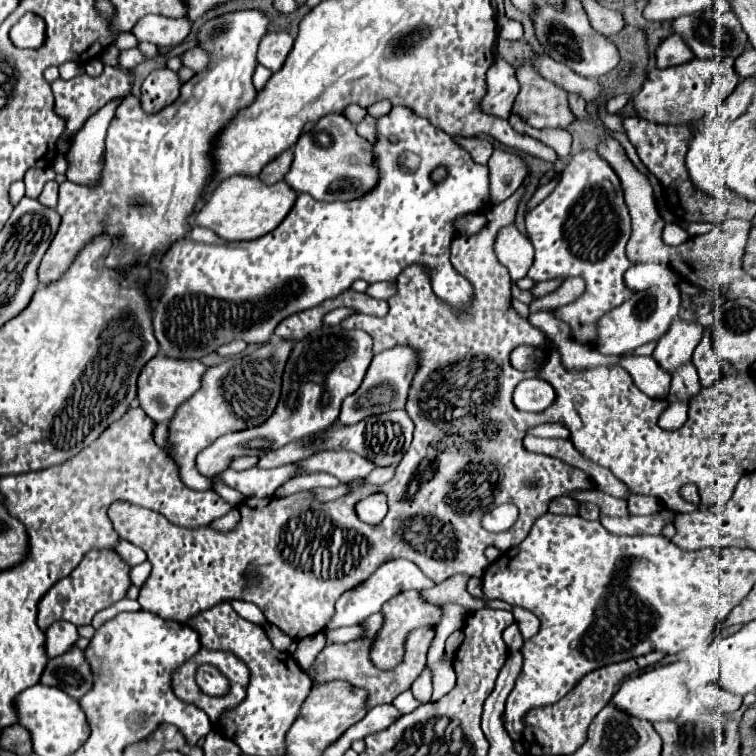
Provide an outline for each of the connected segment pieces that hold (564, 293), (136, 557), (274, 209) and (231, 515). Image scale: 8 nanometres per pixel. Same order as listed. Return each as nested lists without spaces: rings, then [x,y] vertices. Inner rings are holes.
[[[566,278],[556,292],[552,292],[552,294],[548,294],[544,298],[534,300],[532,306],[530,306],[530,312],[556,310],[560,306],[566,306],[566,304],[574,302],[576,298],[580,298],[584,290],[586,290],[586,284],[584,284],[582,278]]]
[[[120,538],[118,540],[118,544],[116,544],[116,548],[114,548],[130,566],[136,566],[136,564],[142,564],[144,560],[146,560],[146,556],[144,556],[144,552],[142,550],[138,550],[134,544],[130,544],[128,540],[124,540],[124,538]]]
[[[230,176],[218,184],[204,208],[196,214],[196,224],[214,230],[224,240],[256,240],[280,226],[292,210],[296,196],[298,194],[294,194],[284,182],[266,186],[258,176]]]
[[[234,508],[232,512],[228,512],[228,516],[222,516],[220,520],[214,520],[212,526],[214,526],[216,530],[226,532],[226,530],[232,530],[232,528],[238,524],[238,518],[240,518],[240,512],[238,512],[238,508]]]

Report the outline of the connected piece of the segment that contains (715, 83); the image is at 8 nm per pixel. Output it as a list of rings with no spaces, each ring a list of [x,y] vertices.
[[[694,58],[686,64],[672,66],[672,68],[654,68],[642,90],[634,96],[632,104],[640,118],[654,122],[654,124],[688,124],[694,120],[700,120],[704,114],[716,110],[718,104],[722,104],[740,82],[740,76],[736,74],[732,66],[732,58],[724,60],[700,60]]]

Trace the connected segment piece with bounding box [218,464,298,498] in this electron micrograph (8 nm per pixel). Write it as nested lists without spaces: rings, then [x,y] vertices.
[[[286,464],[280,468],[272,468],[272,470],[250,468],[244,472],[236,472],[230,468],[224,474],[220,474],[218,478],[228,482],[228,486],[236,488],[238,492],[242,492],[246,498],[248,496],[266,498],[266,496],[272,496],[280,484],[294,478],[294,472],[298,472],[296,464]]]

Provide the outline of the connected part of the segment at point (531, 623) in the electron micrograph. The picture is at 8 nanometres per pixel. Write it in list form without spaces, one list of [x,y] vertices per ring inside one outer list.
[[[514,606],[514,618],[516,618],[516,624],[518,624],[524,640],[530,640],[532,636],[538,634],[538,630],[540,630],[540,620],[538,620],[532,612]]]

